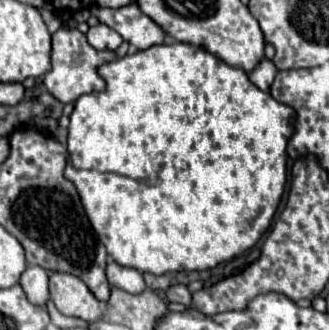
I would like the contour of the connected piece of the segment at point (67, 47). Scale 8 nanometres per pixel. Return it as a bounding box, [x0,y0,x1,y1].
[42,26,116,104]

